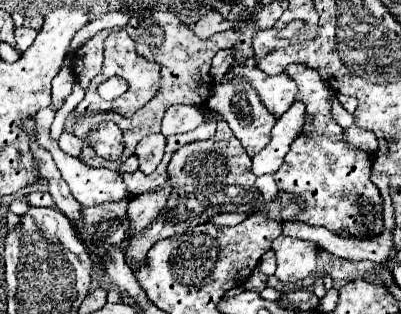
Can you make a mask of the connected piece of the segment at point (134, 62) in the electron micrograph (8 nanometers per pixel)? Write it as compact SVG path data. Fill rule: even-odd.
M124 29L122 31L112 31L110 37L106 39L106 45L104 45L104 67L102 67L102 73L92 79L90 87L86 89L84 101L76 107L74 113L76 115L90 115L90 113L96 113L96 111L118 111L118 113L126 111L126 117L130 117L130 115L134 115L138 111L138 107L144 107L156 95L158 87L160 87L160 65L140 57L136 53L136 49L134 49L134 41L130 39L130 35ZM114 75L124 77L128 81L128 91L124 95L120 95L118 99L114 99L114 101L104 101L96 93L96 87L100 85L100 81L104 81L106 77L114 77Z

